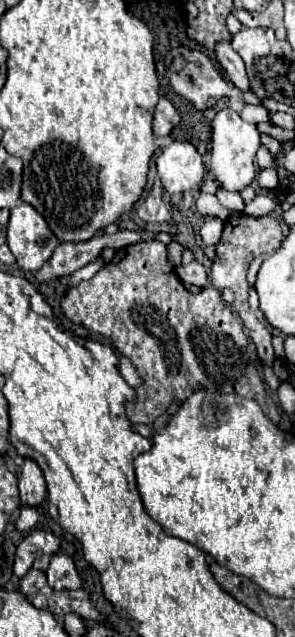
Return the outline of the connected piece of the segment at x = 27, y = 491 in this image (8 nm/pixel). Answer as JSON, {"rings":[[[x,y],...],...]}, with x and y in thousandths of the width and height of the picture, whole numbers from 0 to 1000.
{"rings":[[[81,722],[75,741],[68,741],[68,788],[75,794],[129,797],[156,782],[156,757],[142,747],[142,738],[108,722]]]}

